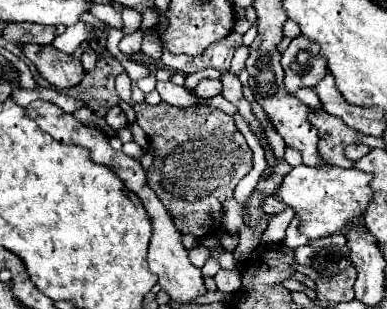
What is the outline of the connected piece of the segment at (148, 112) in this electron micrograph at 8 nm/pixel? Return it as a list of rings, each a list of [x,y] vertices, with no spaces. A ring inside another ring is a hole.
[[[125,73],[117,75],[115,87],[119,97],[135,109],[139,127],[151,139],[155,163],[151,173],[147,173],[147,183],[169,209],[175,227],[195,237],[215,233],[223,213],[223,201],[233,195],[235,185],[253,167],[251,149],[233,119],[215,107],[181,109],[165,101],[159,105],[131,103],[131,79]]]

